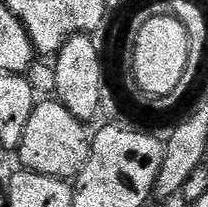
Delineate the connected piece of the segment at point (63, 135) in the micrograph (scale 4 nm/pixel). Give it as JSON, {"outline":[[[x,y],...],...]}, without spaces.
{"outline":[[[50,98],[35,103],[32,118],[28,118],[28,126],[24,129],[24,139],[16,150],[16,156],[23,169],[36,174],[48,174],[52,178],[73,181],[84,170],[84,162],[88,162],[91,133],[86,133],[87,125],[75,118],[73,114],[58,101]]]}

